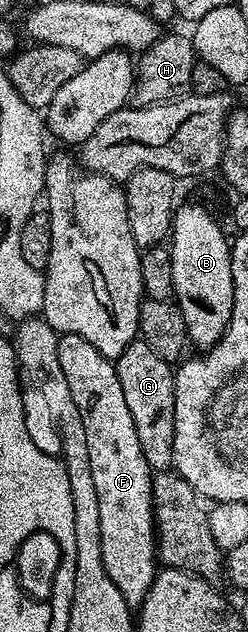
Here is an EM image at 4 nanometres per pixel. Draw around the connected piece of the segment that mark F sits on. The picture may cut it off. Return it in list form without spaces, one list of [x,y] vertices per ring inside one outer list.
[[[65,332],[59,337],[57,362],[61,362],[61,370],[65,373],[65,379],[69,382],[69,394],[73,394],[73,402],[77,402],[77,406],[81,410],[83,425],[85,426],[85,442],[89,446],[89,466],[93,470],[93,486],[97,486],[97,503],[101,509],[101,562],[105,562],[105,574],[109,574],[109,578],[113,578],[113,586],[117,586],[117,590],[121,590],[121,598],[125,598],[127,604],[138,606],[143,603],[143,599],[149,594],[151,583],[155,581],[157,571],[155,503],[151,493],[153,470],[145,462],[145,454],[141,454],[141,442],[137,442],[137,426],[133,426],[133,414],[129,414],[129,406],[125,403],[125,393],[121,391],[121,382],[117,382],[117,370],[113,361],[105,358],[105,354],[101,354],[101,350],[97,350],[97,346],[93,346],[90,342],[85,342],[85,338],[81,338],[77,334]]]

